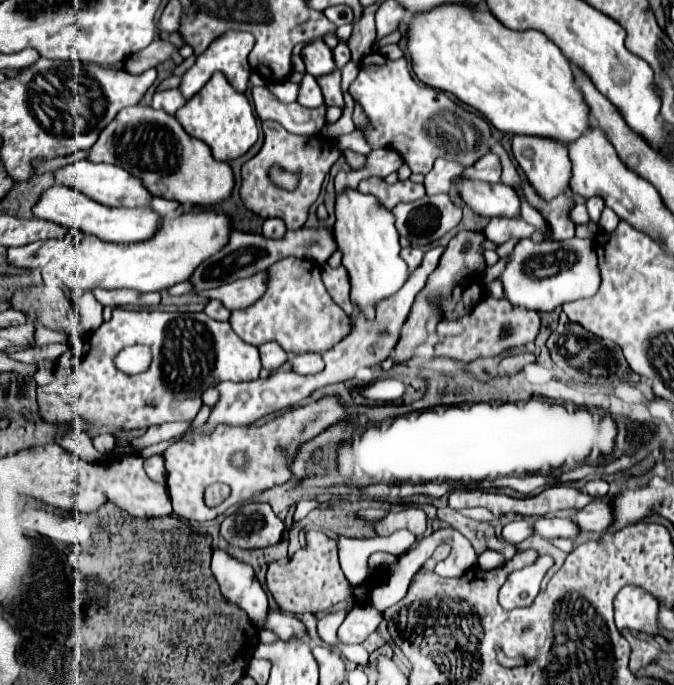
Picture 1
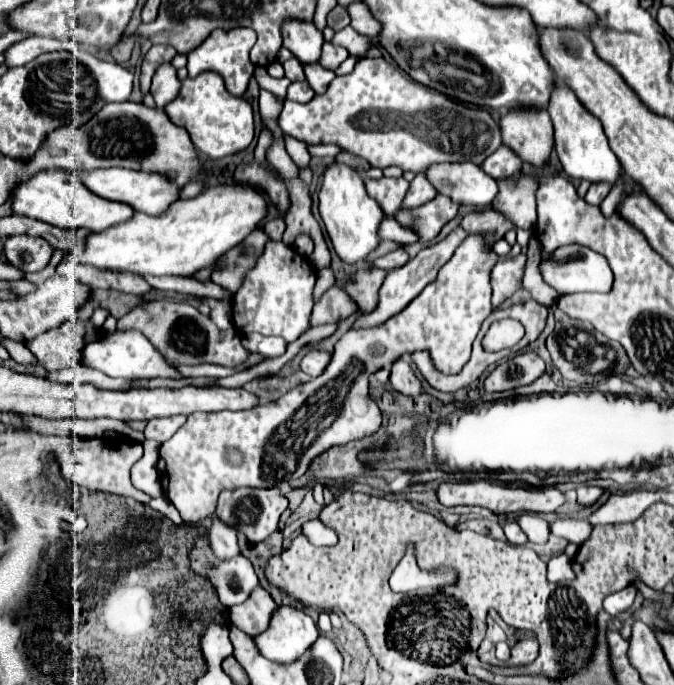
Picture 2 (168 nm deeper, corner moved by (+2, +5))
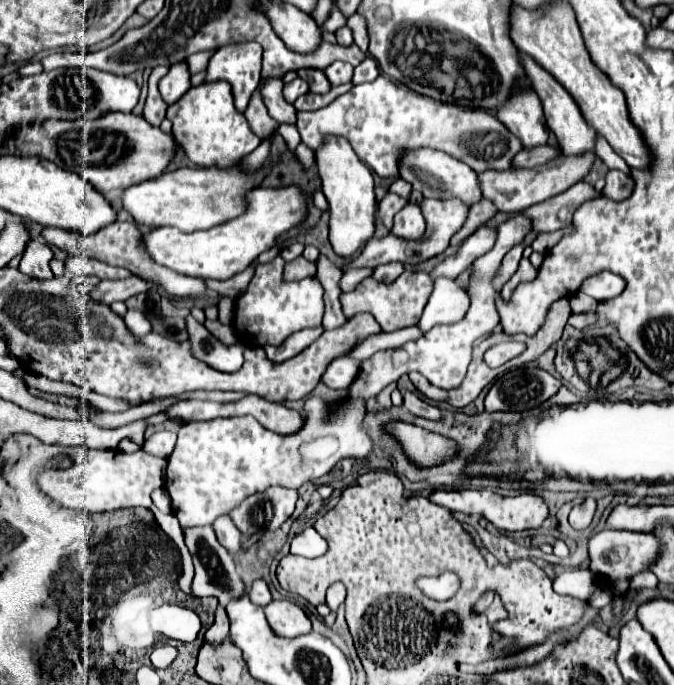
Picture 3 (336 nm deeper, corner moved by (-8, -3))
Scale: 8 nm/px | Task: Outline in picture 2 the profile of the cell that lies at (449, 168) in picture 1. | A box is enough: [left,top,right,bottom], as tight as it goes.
[401,174,437,208]

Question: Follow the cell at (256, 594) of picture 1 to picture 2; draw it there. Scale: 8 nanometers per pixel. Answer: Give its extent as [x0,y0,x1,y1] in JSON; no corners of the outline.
[189,534,259,608]

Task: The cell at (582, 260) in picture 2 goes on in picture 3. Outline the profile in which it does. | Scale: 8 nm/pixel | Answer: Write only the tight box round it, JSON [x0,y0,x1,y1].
[581,272,625,302]

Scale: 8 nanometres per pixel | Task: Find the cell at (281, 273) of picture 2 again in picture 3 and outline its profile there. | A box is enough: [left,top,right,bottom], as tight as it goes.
[233,256,323,346]

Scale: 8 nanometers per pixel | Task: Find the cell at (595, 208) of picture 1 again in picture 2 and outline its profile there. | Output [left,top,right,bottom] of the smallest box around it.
[585,184,611,206]

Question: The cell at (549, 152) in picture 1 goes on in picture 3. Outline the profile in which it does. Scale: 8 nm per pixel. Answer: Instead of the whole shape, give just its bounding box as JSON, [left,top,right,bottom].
[497,92,549,148]

